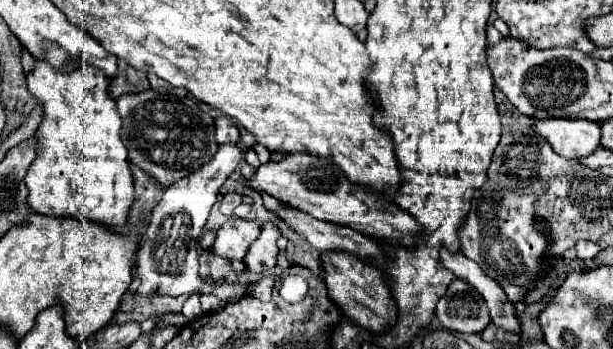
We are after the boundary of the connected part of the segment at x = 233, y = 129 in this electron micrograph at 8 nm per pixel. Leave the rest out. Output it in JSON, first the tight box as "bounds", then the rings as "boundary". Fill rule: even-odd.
{"bounds":[216,117,240,143],"boundary":[[[218,117],[216,119],[216,141],[218,143],[236,143],[240,141],[238,127],[228,119],[228,117]]]}

